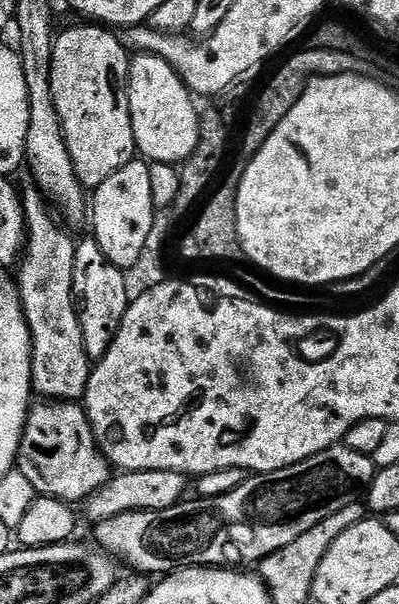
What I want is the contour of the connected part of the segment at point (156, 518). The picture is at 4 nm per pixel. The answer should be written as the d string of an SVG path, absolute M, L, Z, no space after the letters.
M336 444L289 468L281 468L272 474L249 476L240 486L233 488L233 492L225 492L225 496L192 497L191 502L181 500L169 508L134 510L113 516L94 527L94 541L98 549L120 563L128 562L132 571L147 576L163 576L184 567L247 568L250 562L258 564L273 552L284 550L297 540L297 536L309 532L313 524L321 524L325 516L333 516L333 512L341 512L341 508L359 502L366 495L376 473L377 467L371 455L353 452L345 445Z

